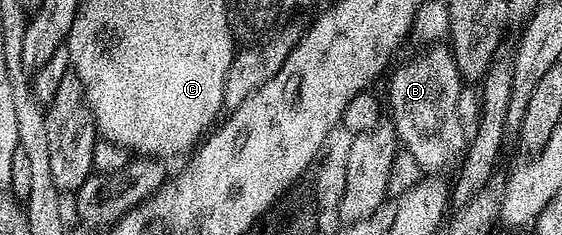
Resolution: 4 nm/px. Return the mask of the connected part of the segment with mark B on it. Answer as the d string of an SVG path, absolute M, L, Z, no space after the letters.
M438 44L427 48L430 49L406 61L393 72L388 84L388 104L392 112L390 122L403 149L412 154L423 171L438 172L451 163L452 166L463 155L468 138L464 134L465 125L457 117L462 79L453 55L447 47Z

